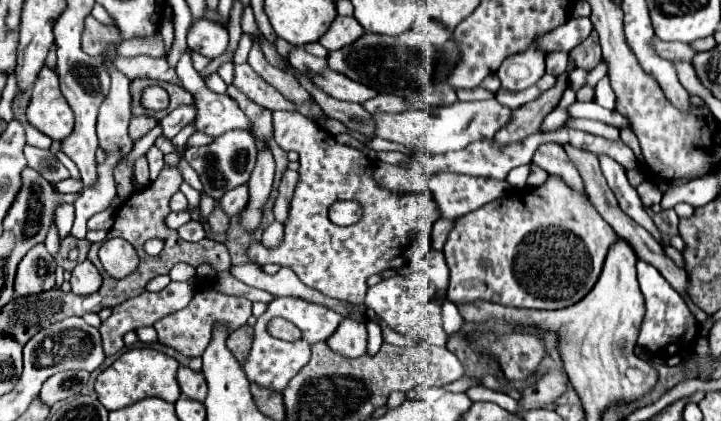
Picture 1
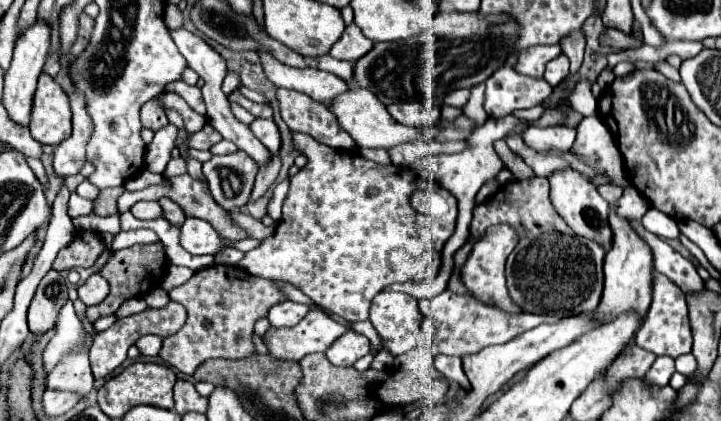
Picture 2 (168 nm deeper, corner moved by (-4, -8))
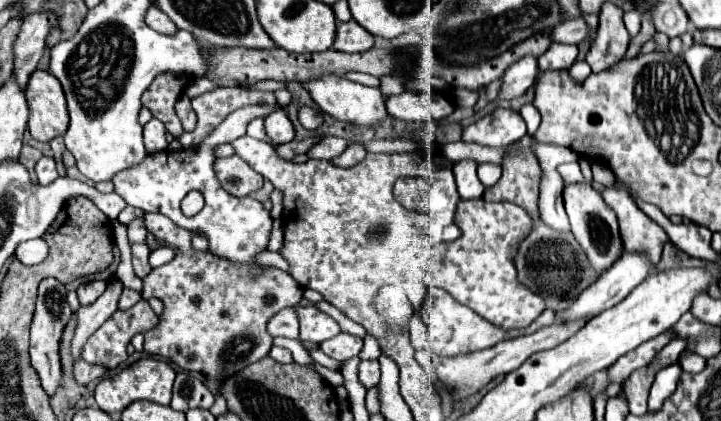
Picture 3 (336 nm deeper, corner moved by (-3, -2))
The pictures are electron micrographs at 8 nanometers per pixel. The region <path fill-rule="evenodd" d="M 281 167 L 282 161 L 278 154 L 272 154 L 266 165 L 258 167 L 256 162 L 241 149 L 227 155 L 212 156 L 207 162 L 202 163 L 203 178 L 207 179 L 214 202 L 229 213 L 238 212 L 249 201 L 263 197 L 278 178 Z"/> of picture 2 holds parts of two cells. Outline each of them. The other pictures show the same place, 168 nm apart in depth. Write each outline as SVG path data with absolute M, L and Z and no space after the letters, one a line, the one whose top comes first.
M241 149L227 155L212 156L202 163L202 171L214 202L222 209L229 213L238 212L249 203L258 165Z
M272 154L270 161L266 165L258 167L256 182L251 192L250 201L258 200L263 197L265 192L273 185L282 167L281 157L278 154Z

